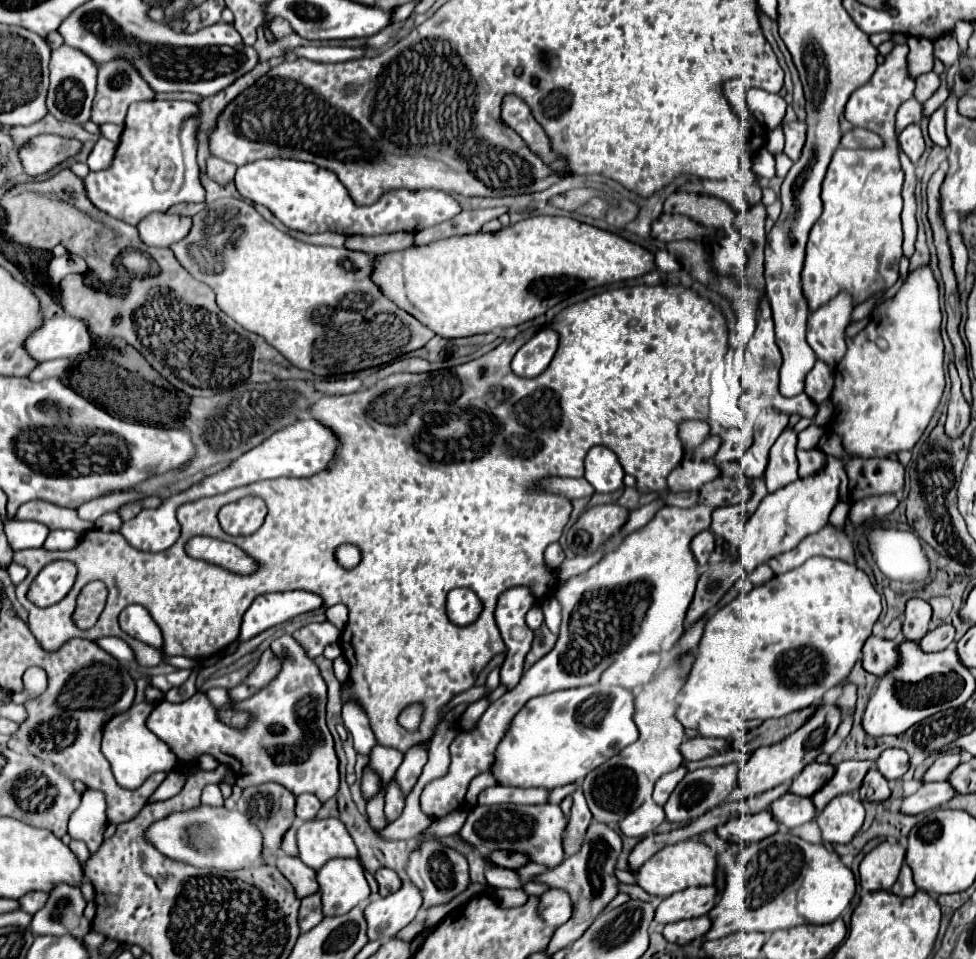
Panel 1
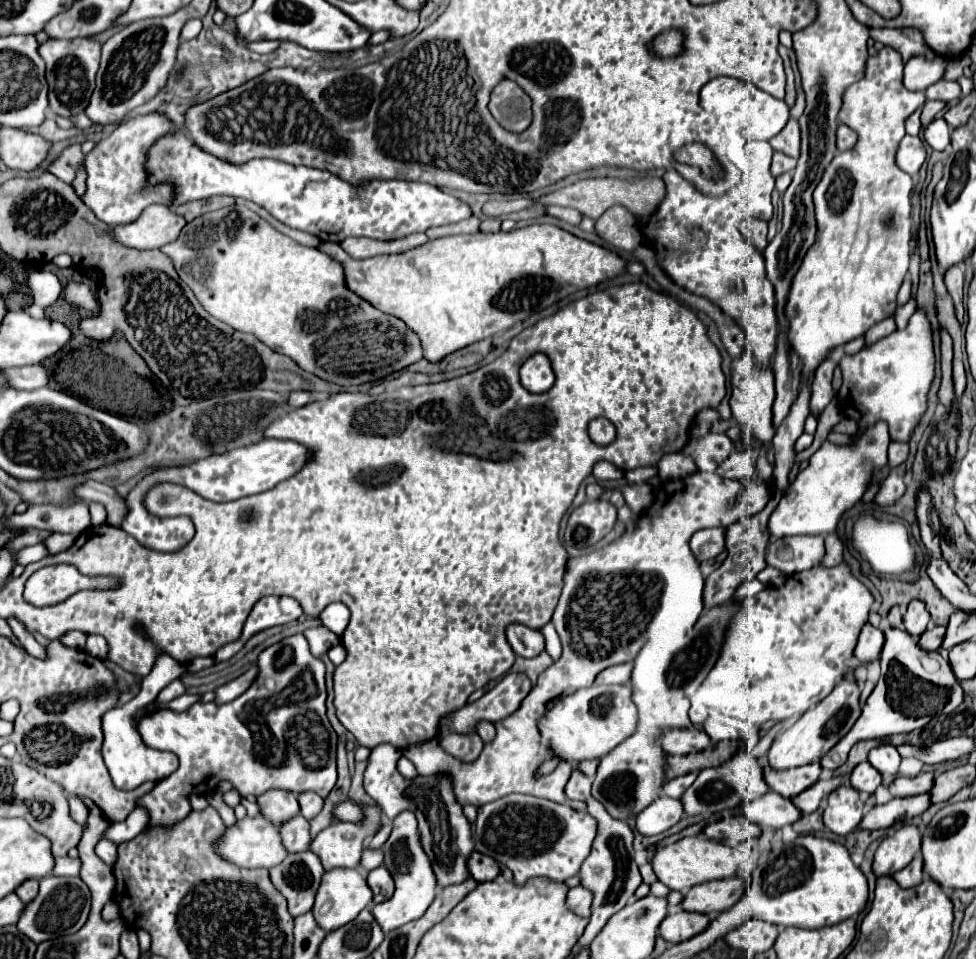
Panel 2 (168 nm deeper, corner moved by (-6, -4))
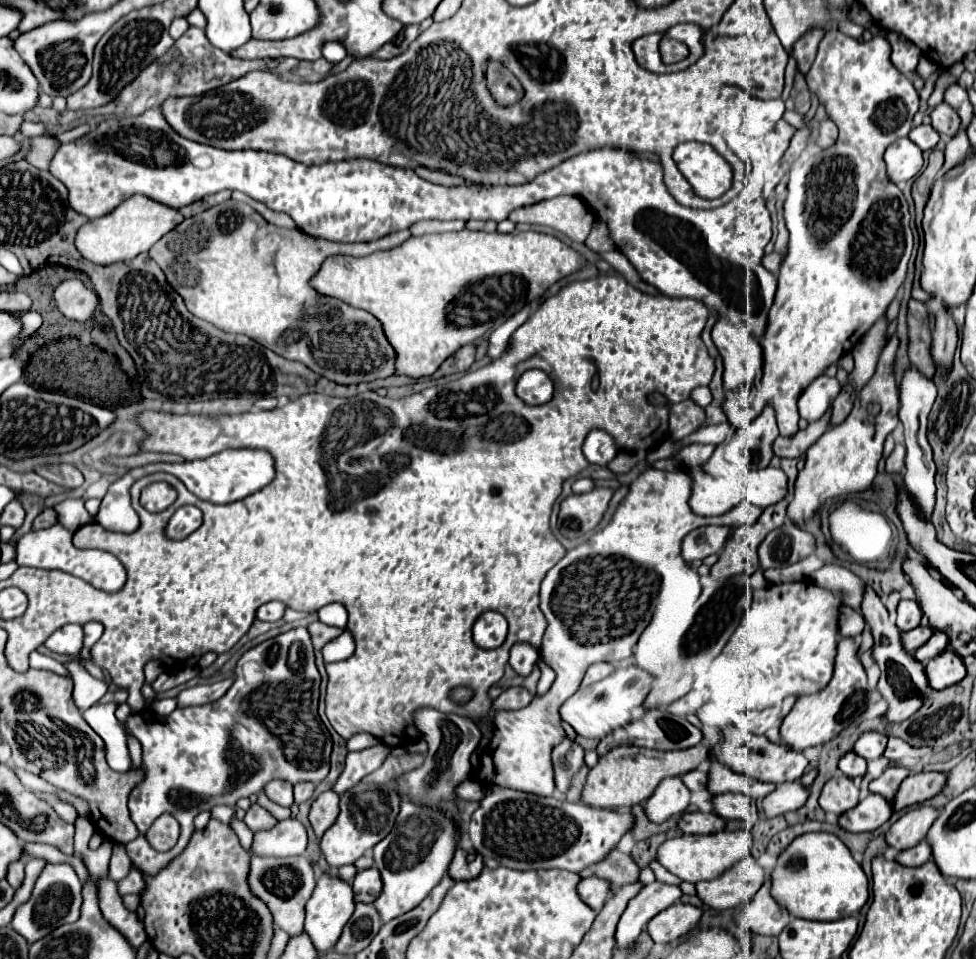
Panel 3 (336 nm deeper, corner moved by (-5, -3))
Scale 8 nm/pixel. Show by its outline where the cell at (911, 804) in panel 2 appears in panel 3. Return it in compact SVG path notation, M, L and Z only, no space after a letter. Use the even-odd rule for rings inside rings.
M881 795L865 797L855 809L839 817L839 825L851 833L867 833L879 829L893 815L893 803Z

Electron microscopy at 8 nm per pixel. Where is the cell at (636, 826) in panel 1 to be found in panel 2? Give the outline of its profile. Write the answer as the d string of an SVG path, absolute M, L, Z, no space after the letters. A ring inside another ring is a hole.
M660 794L648 808L636 816L636 828L644 836L662 834L672 828L684 816L684 806L680 800Z

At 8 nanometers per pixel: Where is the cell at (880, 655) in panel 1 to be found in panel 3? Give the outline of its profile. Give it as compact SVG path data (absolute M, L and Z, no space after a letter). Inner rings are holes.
M843 605L841 613L839 613L839 629L841 629L841 637L861 639L863 629L865 629L865 619L857 611L853 611L851 607Z

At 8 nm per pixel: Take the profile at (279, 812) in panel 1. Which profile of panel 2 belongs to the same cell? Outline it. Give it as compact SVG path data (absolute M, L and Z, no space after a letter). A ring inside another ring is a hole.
M268 790L258 798L258 804L262 808L262 816L276 826L294 818L300 812L296 794L288 790Z

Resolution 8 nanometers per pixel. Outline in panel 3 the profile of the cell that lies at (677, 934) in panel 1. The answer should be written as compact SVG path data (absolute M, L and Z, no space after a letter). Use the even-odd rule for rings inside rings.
M675 903L655 915L647 927L651 939L655 943L671 943L685 937L691 929L697 927L703 911L693 905Z

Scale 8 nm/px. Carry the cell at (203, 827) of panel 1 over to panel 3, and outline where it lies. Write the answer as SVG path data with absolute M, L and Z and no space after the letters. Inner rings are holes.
M297 819L279 821L275 827L253 835L251 853L257 857L291 857L303 855L307 847L307 831Z

